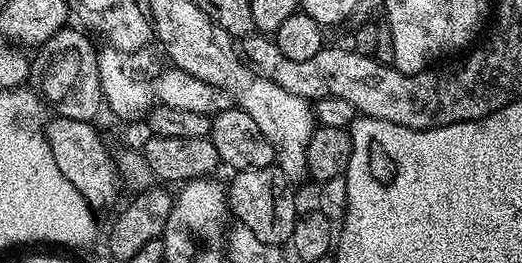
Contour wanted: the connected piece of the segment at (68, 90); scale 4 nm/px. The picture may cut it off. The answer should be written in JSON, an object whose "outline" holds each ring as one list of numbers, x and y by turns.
{"outline":[[71,27,61,28,53,38,49,39,39,49,39,56,35,58,34,75,39,85,38,91,46,105,56,115,71,118,73,121,93,122,96,115,103,110,102,92,100,91,99,60,96,48,94,49,87,35,80,29,71,30]]}

